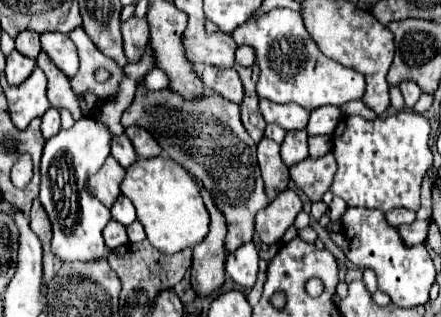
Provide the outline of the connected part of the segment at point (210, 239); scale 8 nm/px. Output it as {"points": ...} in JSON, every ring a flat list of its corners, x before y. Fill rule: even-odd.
{"points":[[201,191,201,195,205,199,207,211,211,215,211,229,209,229,209,235,197,247,193,247,191,287,195,289,195,293,199,297,209,297,225,281,225,271,223,271,225,245,223,245,223,241,227,235,227,227,225,227,225,219,223,219,221,211,217,211,217,207,213,207,213,199,209,199,209,195,205,195,205,191]]}

